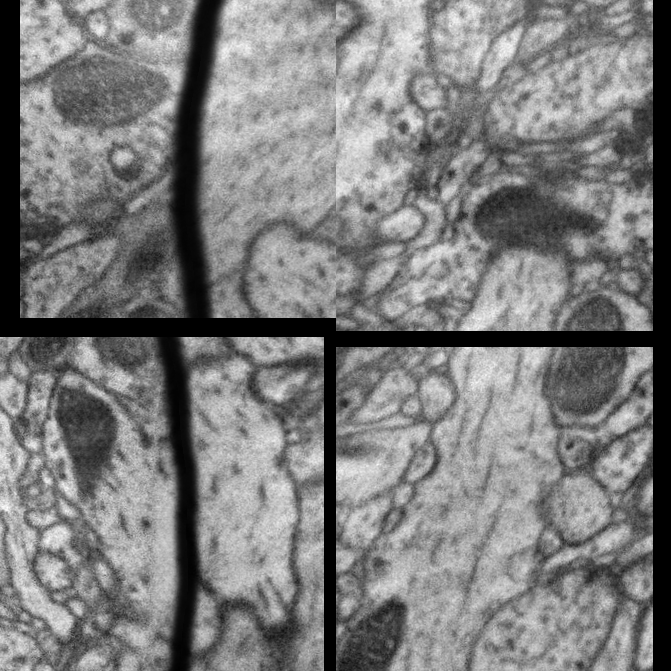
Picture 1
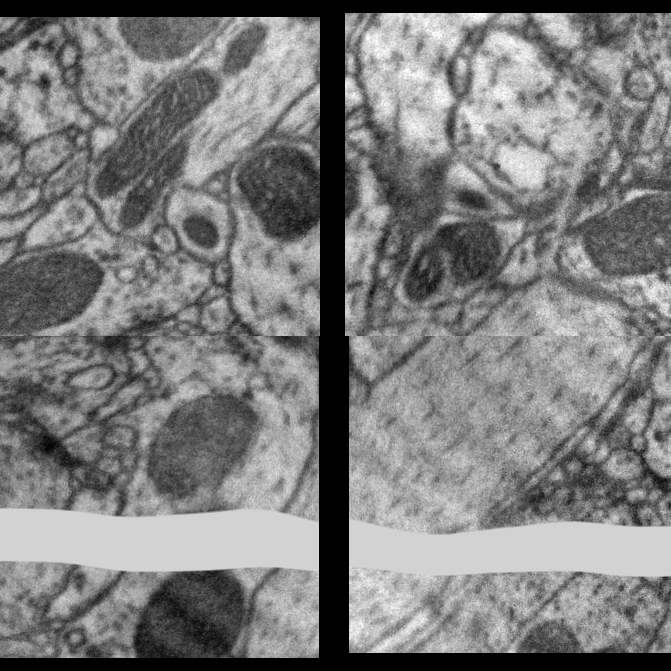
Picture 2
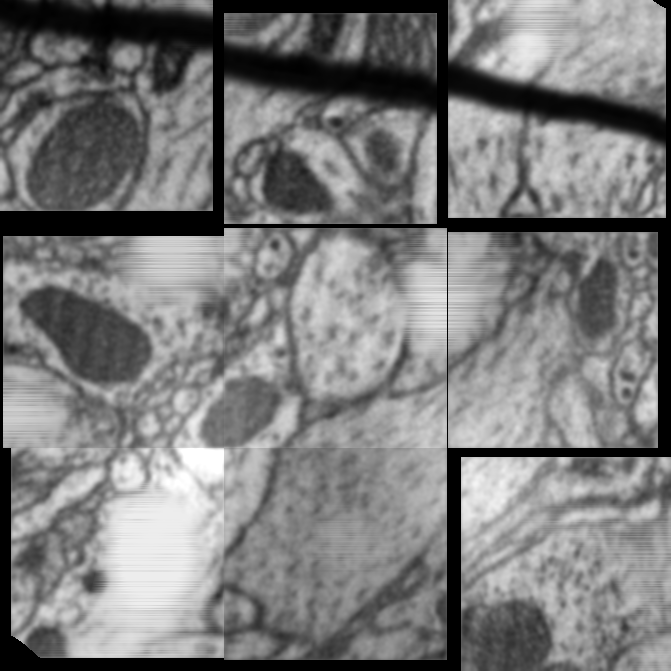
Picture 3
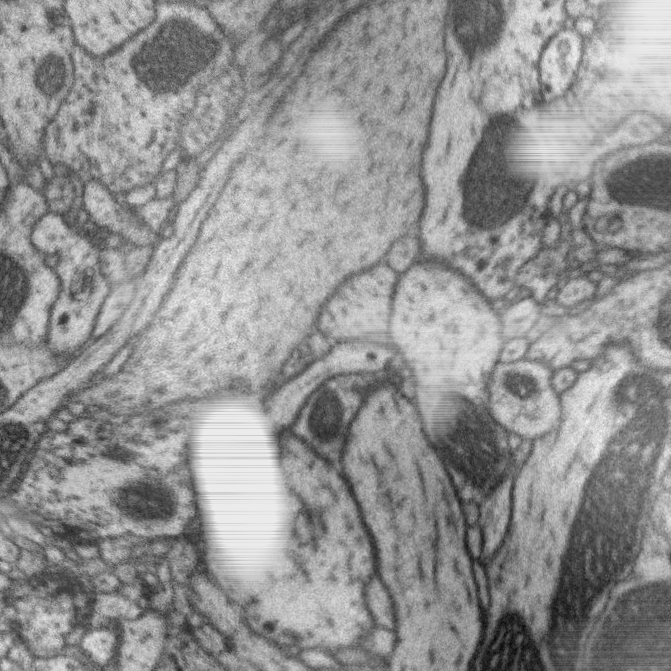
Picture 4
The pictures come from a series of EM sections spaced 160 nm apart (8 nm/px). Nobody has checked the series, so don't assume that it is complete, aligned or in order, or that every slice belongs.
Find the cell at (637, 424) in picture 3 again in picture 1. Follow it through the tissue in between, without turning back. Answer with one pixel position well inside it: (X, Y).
(12, 392)

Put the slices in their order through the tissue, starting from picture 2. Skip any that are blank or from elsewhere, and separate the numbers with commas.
2, 4, 3, 1

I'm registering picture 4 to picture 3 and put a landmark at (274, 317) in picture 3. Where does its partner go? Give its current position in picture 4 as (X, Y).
(496, 279)

